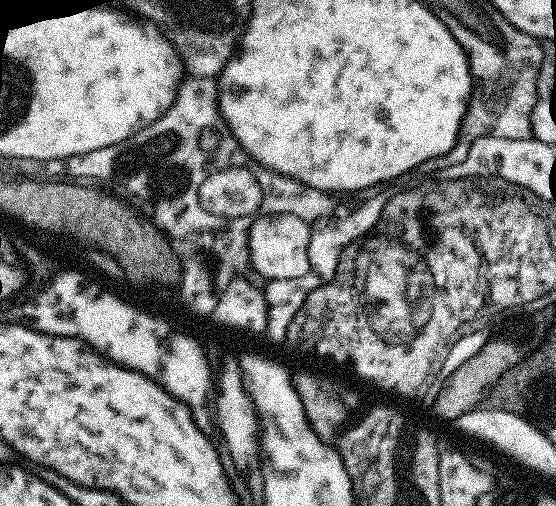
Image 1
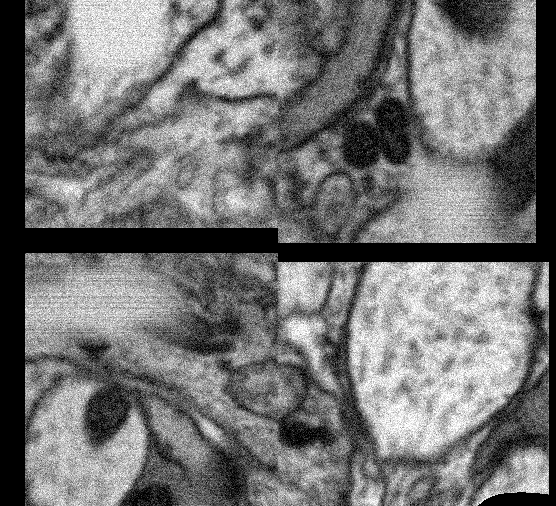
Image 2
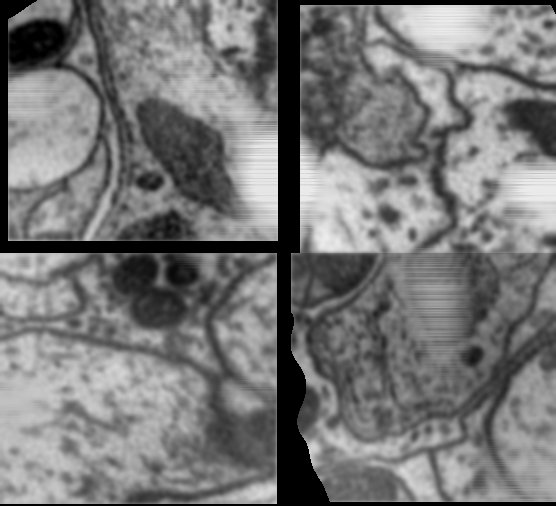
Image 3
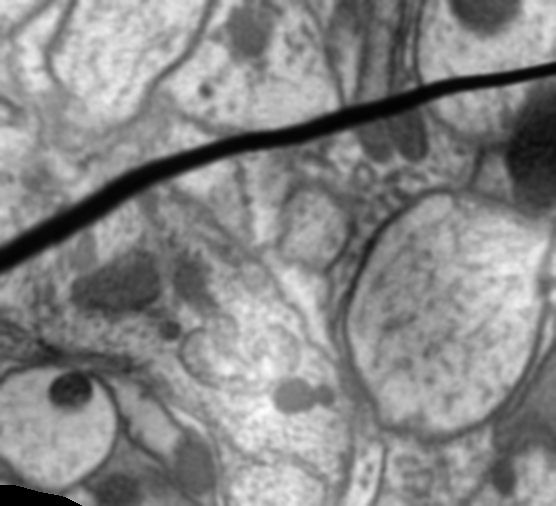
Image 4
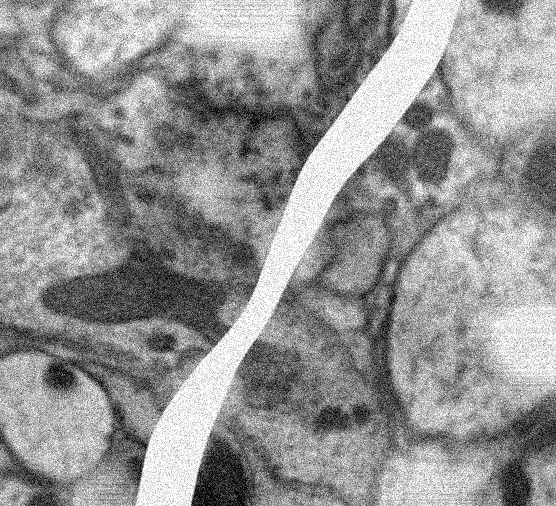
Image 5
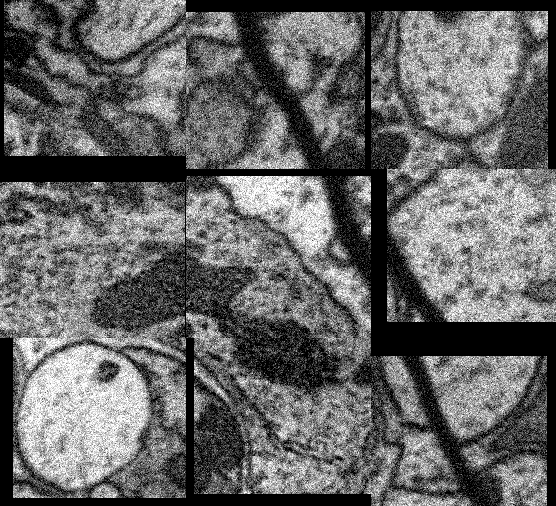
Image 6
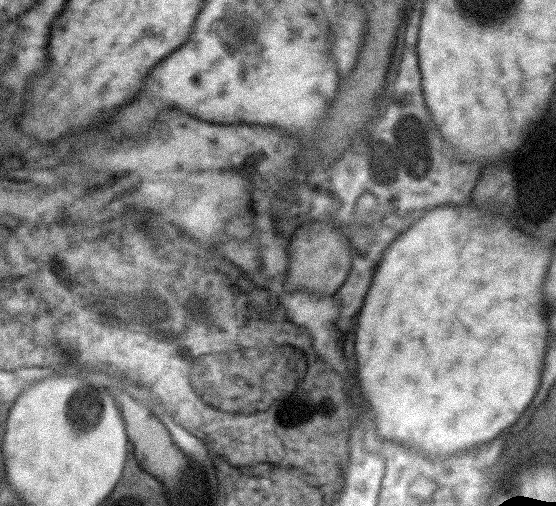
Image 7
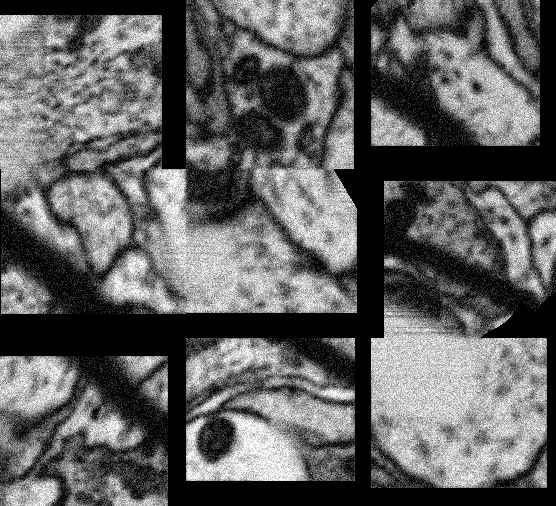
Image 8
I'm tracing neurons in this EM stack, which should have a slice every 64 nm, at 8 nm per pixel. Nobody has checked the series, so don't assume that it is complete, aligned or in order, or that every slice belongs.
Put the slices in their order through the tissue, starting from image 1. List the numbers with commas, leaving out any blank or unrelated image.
1, 2, 7, 4, 8, 5, 6, 3

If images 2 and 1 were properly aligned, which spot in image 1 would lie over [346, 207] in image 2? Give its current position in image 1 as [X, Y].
[228, 182]

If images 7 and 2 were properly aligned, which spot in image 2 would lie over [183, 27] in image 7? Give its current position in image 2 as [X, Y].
[207, 6]

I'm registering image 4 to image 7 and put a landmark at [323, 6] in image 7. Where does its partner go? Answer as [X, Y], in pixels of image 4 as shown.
[319, 27]

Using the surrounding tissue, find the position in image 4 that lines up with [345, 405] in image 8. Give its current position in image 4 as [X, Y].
[178, 422]

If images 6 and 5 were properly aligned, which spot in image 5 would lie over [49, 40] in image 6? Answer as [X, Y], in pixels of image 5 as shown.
[33, 41]

